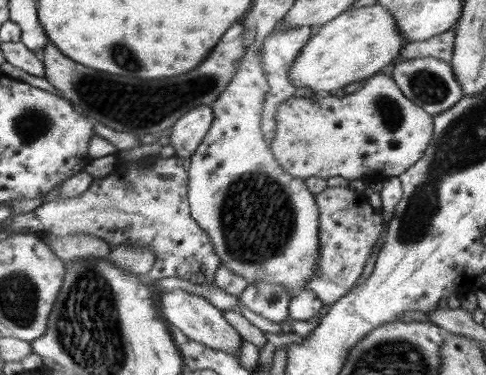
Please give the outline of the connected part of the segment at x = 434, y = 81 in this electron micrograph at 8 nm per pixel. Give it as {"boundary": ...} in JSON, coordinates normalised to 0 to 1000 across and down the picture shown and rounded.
{"boundary":[[[850,155],[811,168],[800,200],[809,205],[827,248],[850,277],[864,283],[889,312],[916,299],[955,259],[949,227],[934,205],[926,168],[909,165],[899,155]]]}

